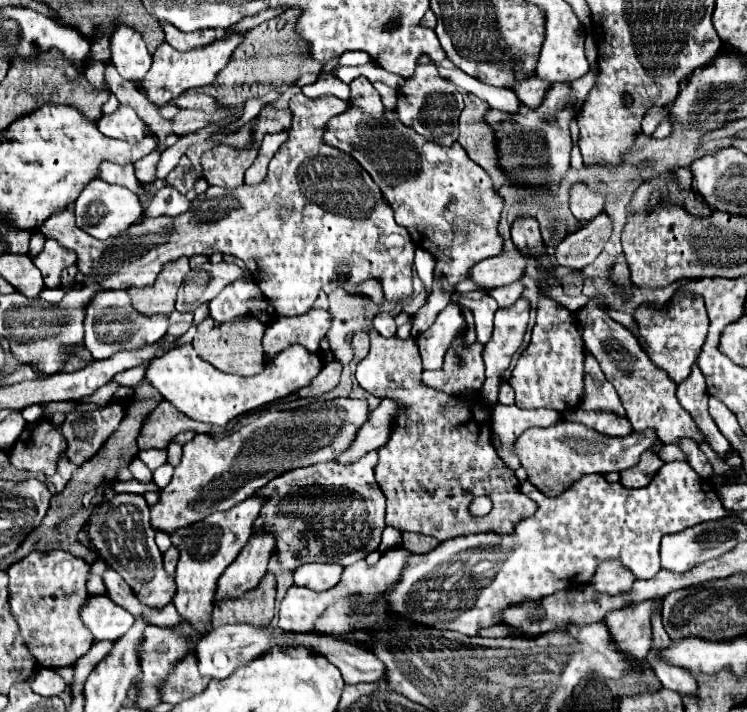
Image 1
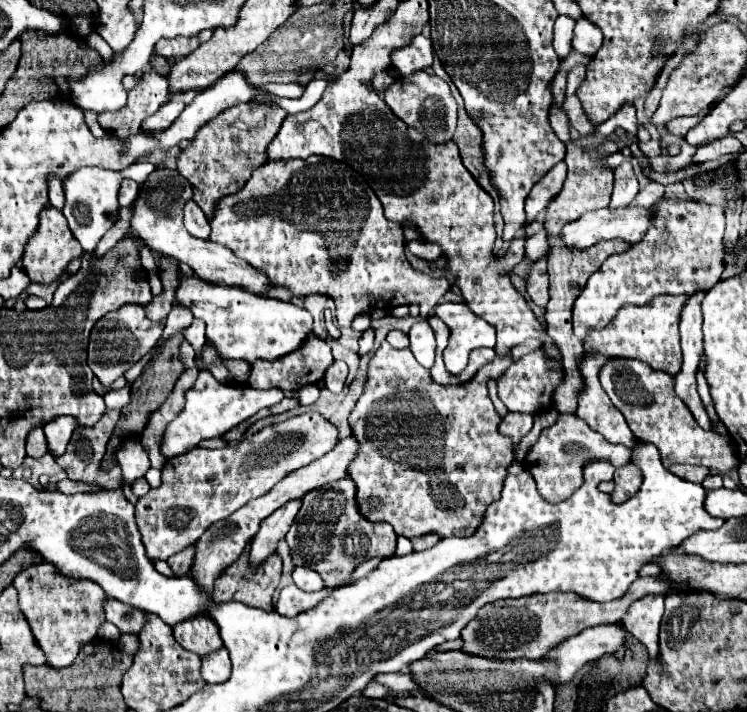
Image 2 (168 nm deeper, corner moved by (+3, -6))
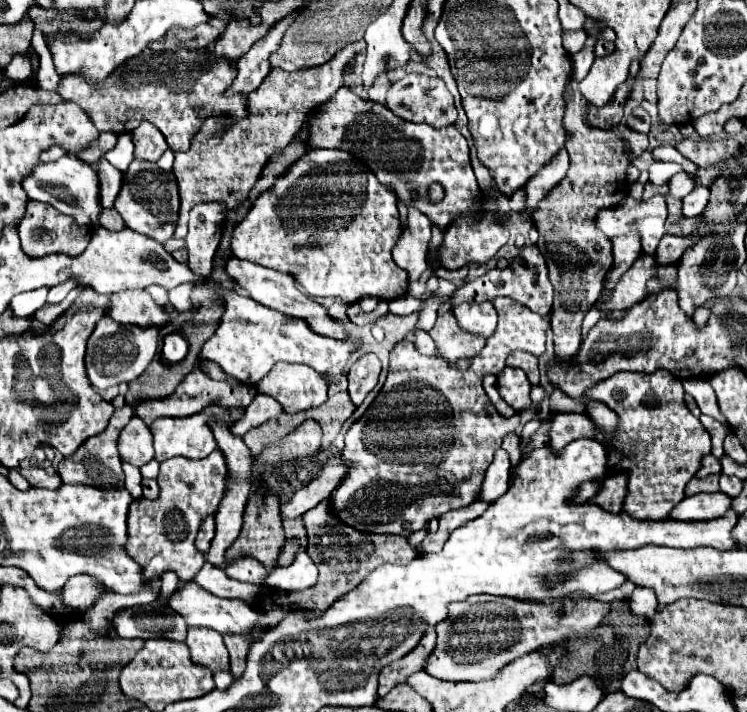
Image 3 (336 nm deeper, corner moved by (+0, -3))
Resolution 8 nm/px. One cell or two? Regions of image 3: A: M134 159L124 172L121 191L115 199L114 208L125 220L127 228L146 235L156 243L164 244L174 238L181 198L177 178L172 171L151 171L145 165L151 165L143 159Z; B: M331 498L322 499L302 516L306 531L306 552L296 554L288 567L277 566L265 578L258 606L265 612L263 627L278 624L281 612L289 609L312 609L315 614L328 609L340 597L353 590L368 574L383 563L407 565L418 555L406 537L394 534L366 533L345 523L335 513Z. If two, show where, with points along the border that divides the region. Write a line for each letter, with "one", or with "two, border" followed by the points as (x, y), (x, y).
A: one
B: two, border (306, 551), (317, 570), (317, 578), (312, 586), (300, 591), (270, 590), (264, 587)

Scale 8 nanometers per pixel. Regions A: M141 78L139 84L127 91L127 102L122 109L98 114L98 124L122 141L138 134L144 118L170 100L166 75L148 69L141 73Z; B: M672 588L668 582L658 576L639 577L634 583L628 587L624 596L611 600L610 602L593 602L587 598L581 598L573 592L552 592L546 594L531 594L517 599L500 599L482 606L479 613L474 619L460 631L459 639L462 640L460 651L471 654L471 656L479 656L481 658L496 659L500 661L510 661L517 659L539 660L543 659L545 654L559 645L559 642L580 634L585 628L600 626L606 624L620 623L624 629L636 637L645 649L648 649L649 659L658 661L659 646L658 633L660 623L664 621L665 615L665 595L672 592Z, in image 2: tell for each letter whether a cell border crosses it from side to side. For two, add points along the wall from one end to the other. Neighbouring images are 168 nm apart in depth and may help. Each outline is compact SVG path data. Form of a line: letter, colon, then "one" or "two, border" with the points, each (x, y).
A: one
B: two, border (664, 595), (658, 593), (644, 594), (627, 609), (620, 622)

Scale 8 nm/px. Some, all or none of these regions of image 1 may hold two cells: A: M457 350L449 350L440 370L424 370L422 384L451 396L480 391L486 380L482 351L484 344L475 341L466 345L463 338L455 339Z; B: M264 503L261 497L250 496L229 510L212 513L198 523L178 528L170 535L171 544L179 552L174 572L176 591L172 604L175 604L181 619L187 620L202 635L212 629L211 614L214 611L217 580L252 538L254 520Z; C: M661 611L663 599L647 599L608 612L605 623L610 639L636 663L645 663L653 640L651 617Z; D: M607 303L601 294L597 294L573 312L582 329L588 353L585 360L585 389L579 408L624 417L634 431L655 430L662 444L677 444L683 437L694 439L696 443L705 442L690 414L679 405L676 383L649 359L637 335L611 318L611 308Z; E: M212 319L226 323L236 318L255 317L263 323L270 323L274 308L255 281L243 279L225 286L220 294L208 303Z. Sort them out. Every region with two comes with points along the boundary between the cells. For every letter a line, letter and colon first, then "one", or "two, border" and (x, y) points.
A: one
B: one
C: one
D: two, border (588, 354), (600, 365), (602, 374), (614, 388), (623, 406), (625, 417)
E: one

